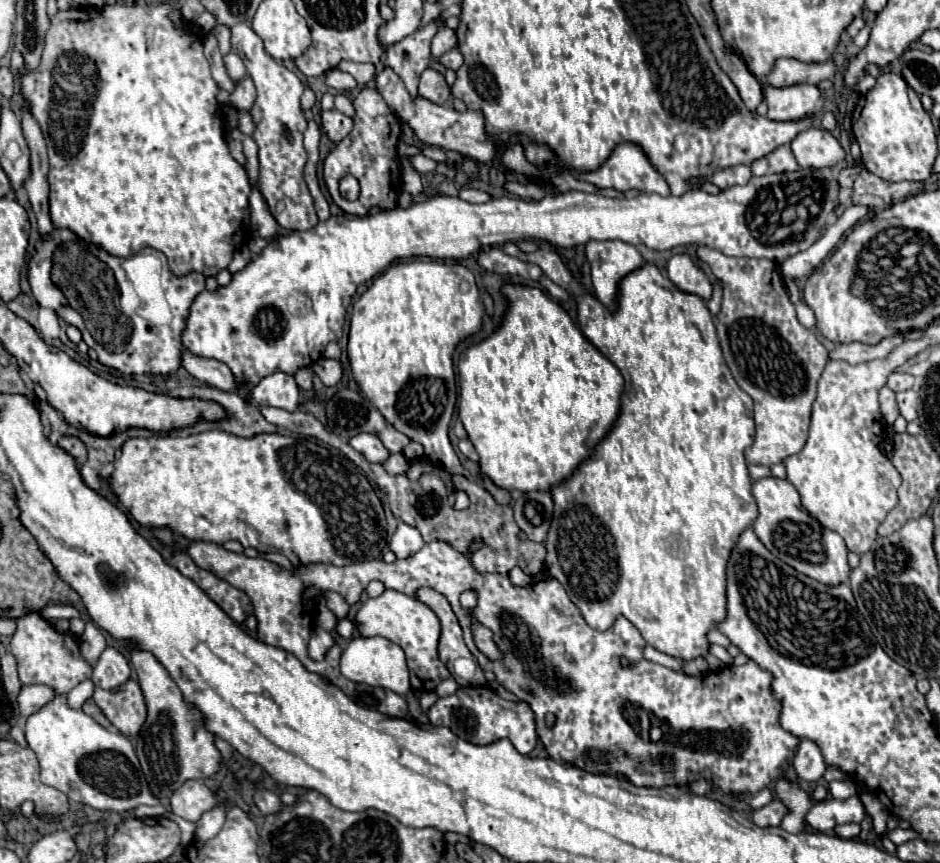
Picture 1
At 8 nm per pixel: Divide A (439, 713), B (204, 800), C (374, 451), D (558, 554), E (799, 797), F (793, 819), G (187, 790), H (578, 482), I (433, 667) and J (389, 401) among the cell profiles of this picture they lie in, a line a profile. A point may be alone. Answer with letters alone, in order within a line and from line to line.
A
B G
C
D H
E F
I
J

